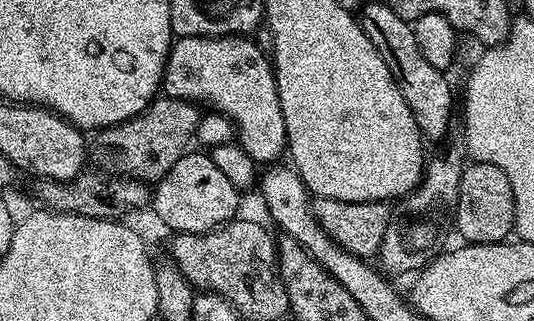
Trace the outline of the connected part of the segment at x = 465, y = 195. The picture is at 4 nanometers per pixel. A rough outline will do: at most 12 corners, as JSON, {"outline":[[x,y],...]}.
{"outline":[[469,162],[458,185],[455,234],[503,243],[514,189],[498,165]]}

